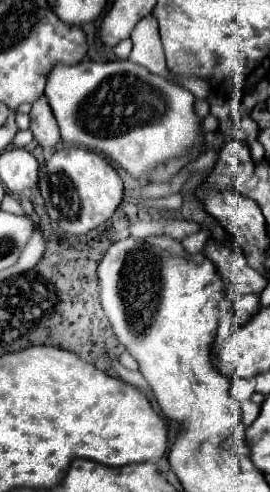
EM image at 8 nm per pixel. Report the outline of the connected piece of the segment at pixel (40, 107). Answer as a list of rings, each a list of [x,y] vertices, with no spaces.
[[[45,95],[39,97],[39,101],[33,103],[33,109],[29,113],[31,117],[31,131],[35,135],[35,141],[49,149],[49,147],[55,147],[57,141],[59,141],[59,127],[53,119],[53,113],[51,113],[51,107],[47,105],[47,99]]]

